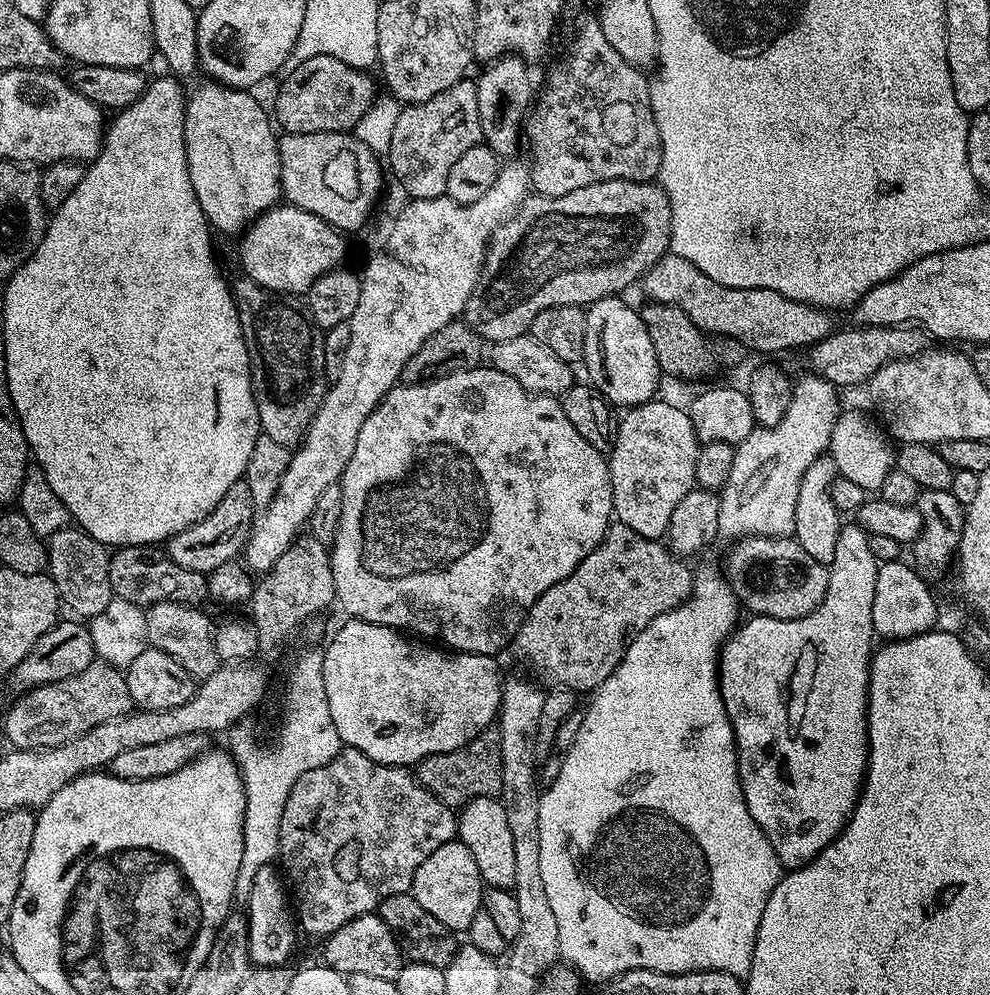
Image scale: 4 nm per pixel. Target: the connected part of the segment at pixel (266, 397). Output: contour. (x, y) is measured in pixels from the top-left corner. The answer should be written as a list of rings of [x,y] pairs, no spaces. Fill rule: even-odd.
[[[247,278],[233,283],[231,290],[248,351],[261,433],[274,442],[299,445],[330,384],[324,376],[321,329],[308,315],[305,301],[295,295],[271,292]]]

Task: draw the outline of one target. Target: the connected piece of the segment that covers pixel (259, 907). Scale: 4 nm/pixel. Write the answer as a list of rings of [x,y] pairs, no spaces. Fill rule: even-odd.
[[[269,866],[258,870],[258,874],[254,874],[252,889],[246,901],[249,958],[256,966],[287,965],[292,951],[296,948],[298,924],[294,919],[294,908],[290,903],[290,896],[286,891],[286,884],[281,873],[277,869],[276,873],[274,869],[275,867]],[[288,900],[290,905],[288,905]]]

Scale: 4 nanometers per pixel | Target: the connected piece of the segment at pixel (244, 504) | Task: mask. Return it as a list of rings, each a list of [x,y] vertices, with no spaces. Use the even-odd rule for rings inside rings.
[[[239,480],[234,482],[234,486],[230,486],[230,490],[226,490],[222,502],[218,502],[218,506],[214,506],[214,510],[210,510],[210,514],[206,514],[202,522],[194,522],[194,526],[174,534],[172,539],[167,541],[168,557],[178,562],[178,566],[186,566],[186,570],[210,573],[218,566],[233,563],[243,553],[253,523],[254,509],[250,486],[246,481]]]

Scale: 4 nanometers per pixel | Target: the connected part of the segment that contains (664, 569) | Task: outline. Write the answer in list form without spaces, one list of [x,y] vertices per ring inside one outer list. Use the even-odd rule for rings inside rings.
[[[619,522],[608,525],[604,541],[562,582],[550,586],[524,613],[524,621],[516,632],[514,649],[524,660],[532,663],[532,668],[541,676],[539,679],[553,689],[568,688],[577,694],[591,693],[600,687],[606,678],[622,662],[630,642],[654,618],[666,614],[678,604],[685,604],[692,592],[693,569],[688,569],[683,559],[677,558],[672,549],[660,540],[651,540],[630,526]]]

